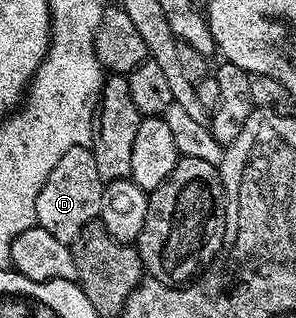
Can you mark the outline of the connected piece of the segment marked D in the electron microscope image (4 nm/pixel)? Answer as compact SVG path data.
M82 148L67 152L63 160L47 176L47 184L39 192L35 200L37 213L36 225L43 227L55 240L71 244L83 232L88 222L94 221L101 213L101 201L106 183L101 181L99 168L95 168L95 156L92 149Z

